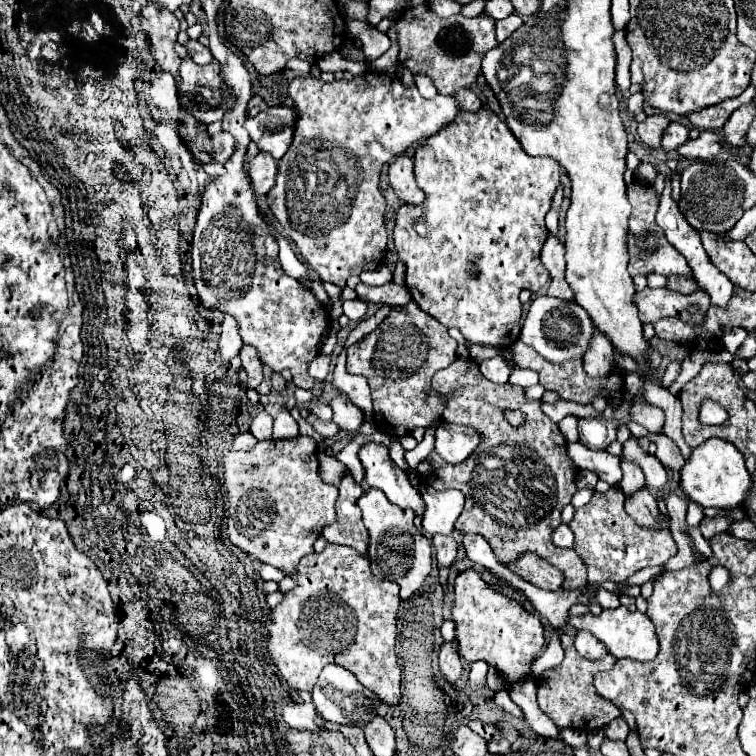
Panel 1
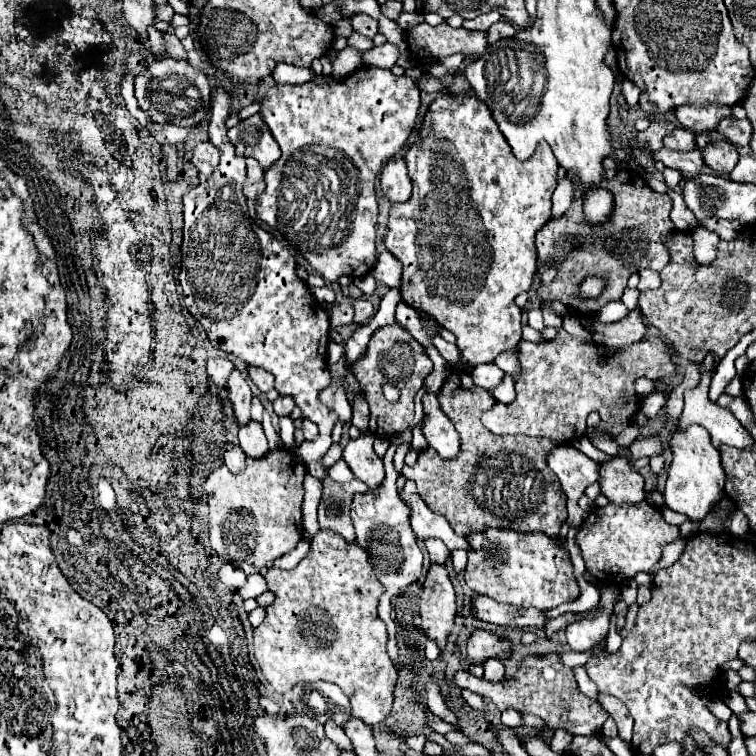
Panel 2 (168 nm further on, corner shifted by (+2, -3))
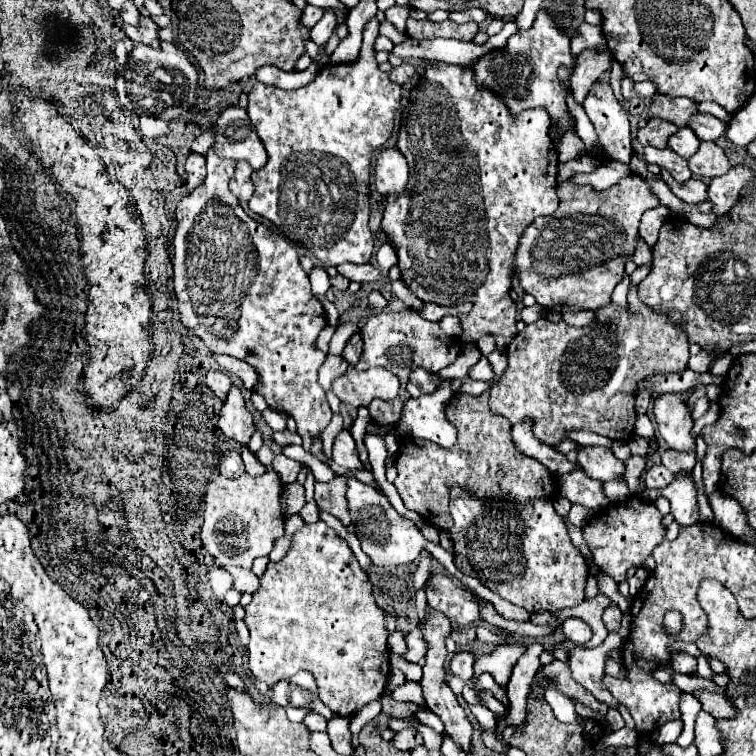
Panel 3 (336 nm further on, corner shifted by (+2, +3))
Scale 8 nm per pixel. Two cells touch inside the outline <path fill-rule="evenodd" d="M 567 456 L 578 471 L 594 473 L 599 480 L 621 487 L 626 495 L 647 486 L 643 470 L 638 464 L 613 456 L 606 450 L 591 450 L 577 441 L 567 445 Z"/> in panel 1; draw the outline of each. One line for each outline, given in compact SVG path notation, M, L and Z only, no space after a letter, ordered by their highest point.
M579 441L567 445L567 456L578 471L589 471L599 480L619 487L622 480L620 457L606 450L591 450Z
M620 457L620 467L622 470L622 480L619 483L619 487L621 487L621 491L624 494L629 495L647 486L643 470L641 470L638 464Z

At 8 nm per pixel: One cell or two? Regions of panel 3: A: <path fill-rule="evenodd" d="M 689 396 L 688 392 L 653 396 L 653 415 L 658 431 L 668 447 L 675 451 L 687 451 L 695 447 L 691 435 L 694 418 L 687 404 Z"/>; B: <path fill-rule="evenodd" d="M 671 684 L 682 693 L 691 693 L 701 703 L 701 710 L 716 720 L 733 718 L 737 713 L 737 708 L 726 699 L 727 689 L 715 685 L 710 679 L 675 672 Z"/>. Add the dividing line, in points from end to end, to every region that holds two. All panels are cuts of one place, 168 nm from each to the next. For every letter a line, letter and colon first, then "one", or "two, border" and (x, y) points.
A: one
B: two, border (690, 692), (695, 688), (705, 688), (718, 692), (725, 697)

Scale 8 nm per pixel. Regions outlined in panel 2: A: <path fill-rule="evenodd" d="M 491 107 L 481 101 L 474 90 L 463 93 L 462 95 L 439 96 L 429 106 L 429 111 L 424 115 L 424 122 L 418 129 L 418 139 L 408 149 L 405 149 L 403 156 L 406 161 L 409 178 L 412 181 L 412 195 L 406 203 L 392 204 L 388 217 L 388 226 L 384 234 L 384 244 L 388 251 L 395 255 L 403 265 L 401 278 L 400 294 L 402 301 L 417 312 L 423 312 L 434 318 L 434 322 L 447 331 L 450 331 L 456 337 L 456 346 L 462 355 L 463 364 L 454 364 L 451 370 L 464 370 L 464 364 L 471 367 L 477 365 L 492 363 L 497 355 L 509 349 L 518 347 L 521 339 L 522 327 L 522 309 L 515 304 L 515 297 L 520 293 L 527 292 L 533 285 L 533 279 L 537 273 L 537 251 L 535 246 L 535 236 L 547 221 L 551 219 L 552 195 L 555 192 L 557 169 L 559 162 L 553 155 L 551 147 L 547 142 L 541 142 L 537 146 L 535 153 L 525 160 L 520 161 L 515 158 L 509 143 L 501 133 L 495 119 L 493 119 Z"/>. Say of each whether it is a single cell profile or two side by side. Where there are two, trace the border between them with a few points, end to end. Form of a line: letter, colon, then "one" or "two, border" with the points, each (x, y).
A: one

